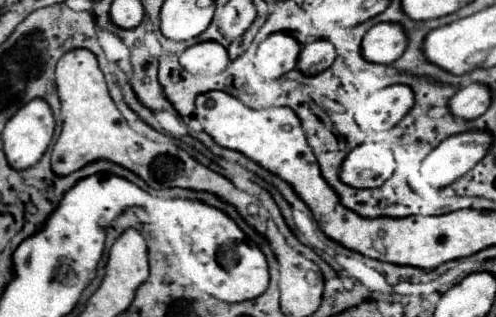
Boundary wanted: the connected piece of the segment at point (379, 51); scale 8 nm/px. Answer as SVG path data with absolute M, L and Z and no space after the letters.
M381 22L367 30L361 42L361 54L369 62L393 64L407 48L407 34L397 22Z

